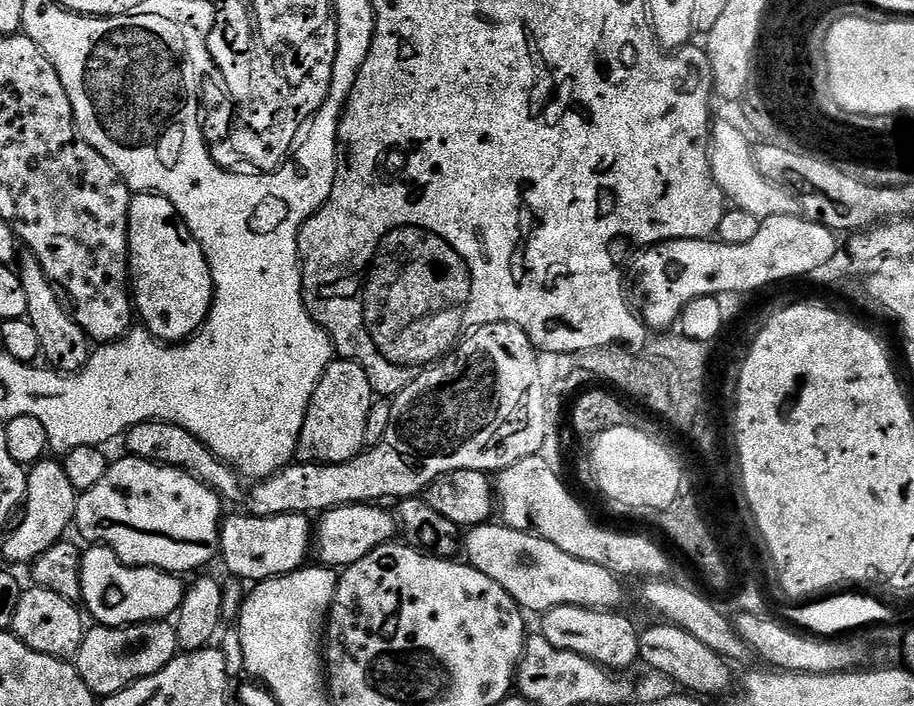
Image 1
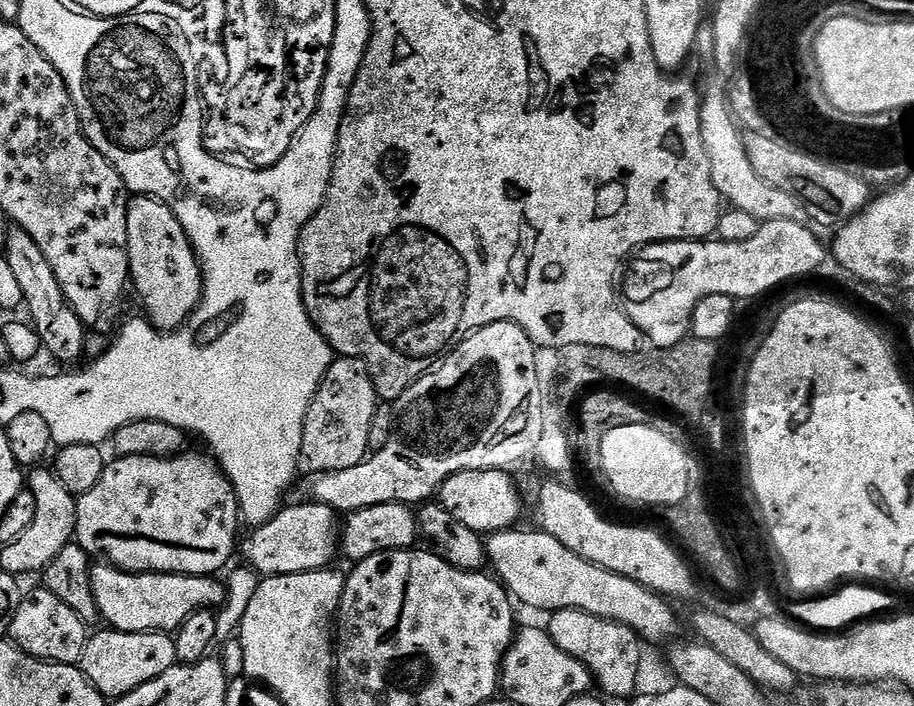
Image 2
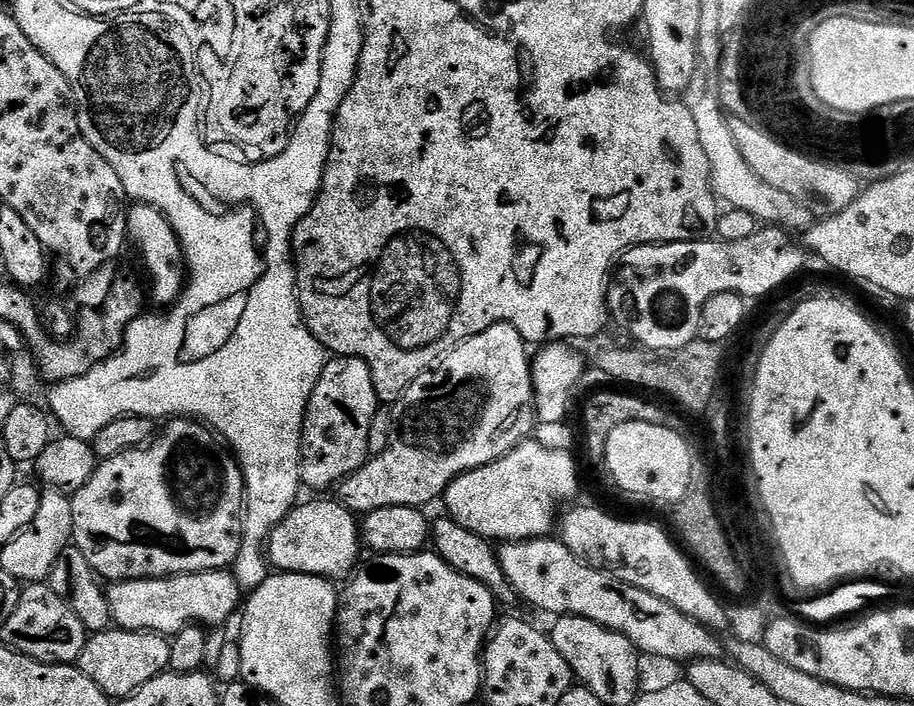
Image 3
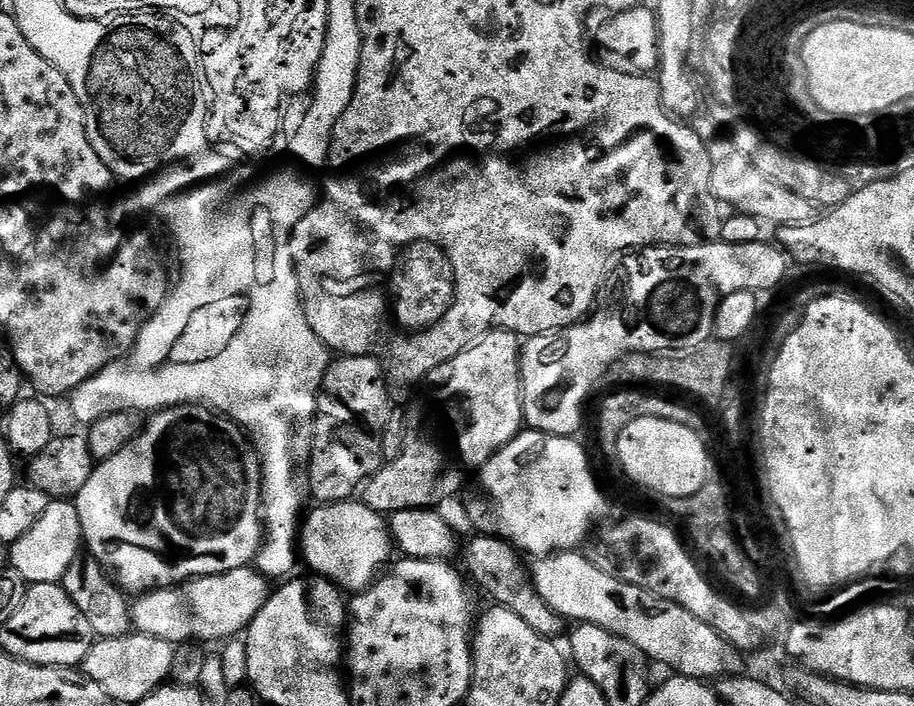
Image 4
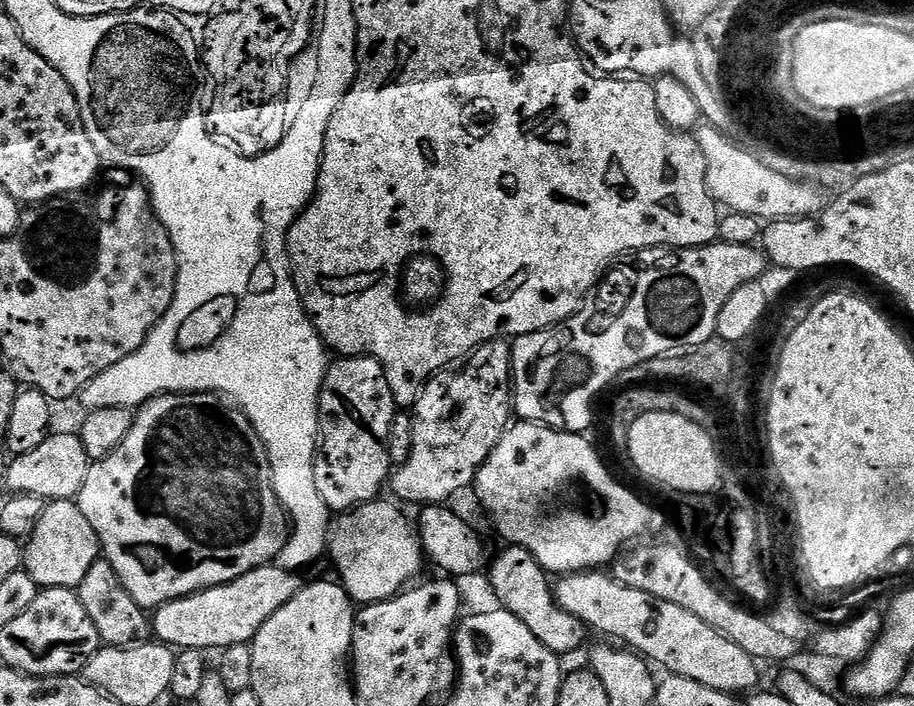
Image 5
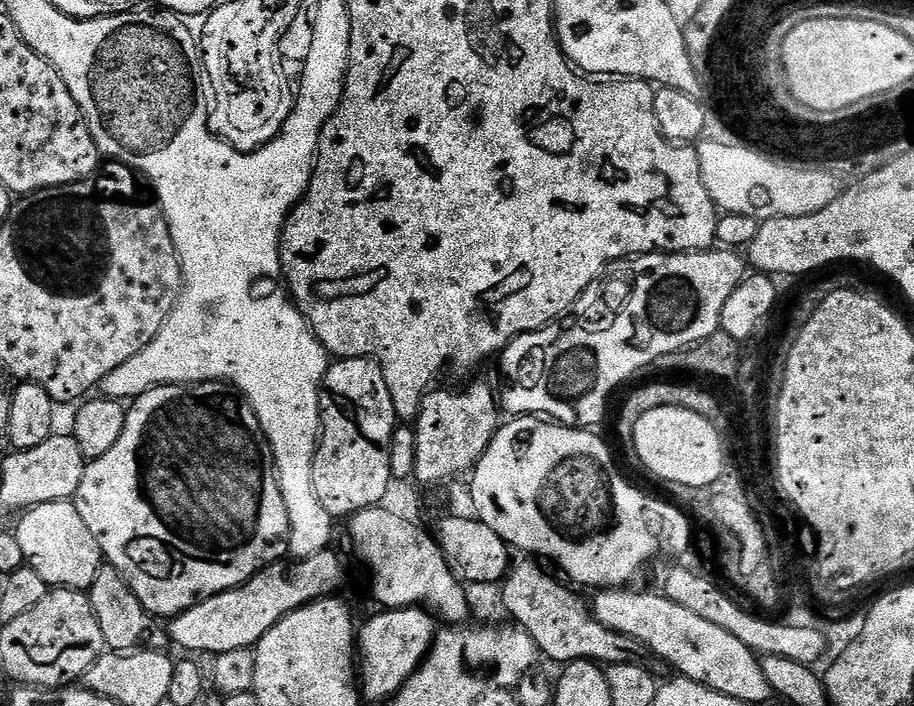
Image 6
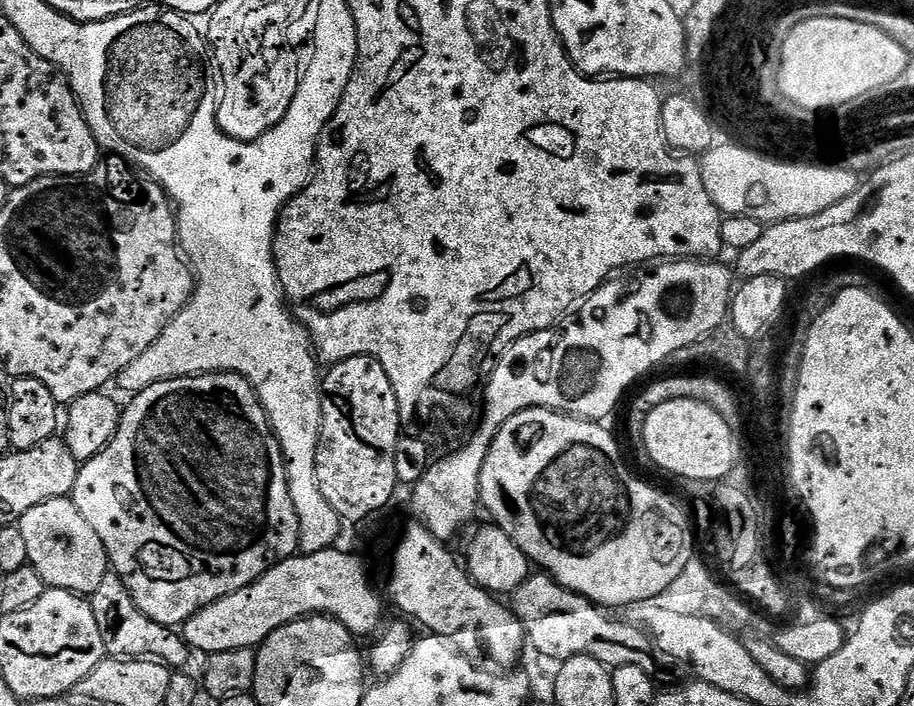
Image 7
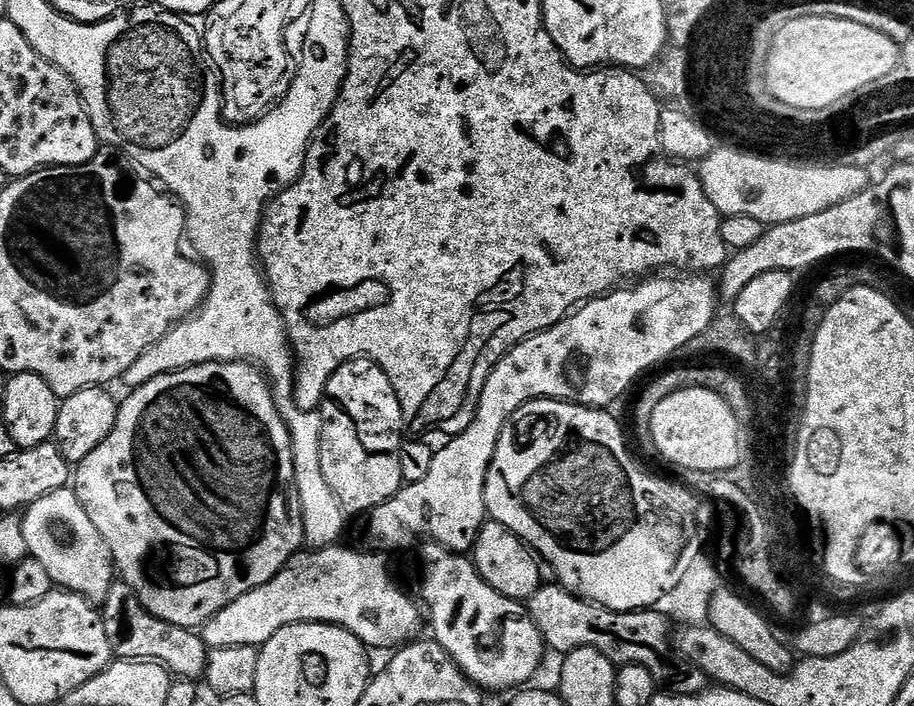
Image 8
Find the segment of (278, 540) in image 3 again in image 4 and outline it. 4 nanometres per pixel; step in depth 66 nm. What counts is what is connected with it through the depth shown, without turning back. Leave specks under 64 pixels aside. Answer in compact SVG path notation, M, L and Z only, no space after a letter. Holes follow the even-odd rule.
M355 499L316 506L316 509L307 516L308 513L303 517L302 535L298 540L299 547L301 549L304 547L304 554L302 550L303 563L305 560L317 572L315 574L317 577L335 582L345 593L359 594L365 592L367 588L371 588L377 577L385 571L389 561L393 559L394 541L389 521L381 513L375 512L370 506L357 502Z

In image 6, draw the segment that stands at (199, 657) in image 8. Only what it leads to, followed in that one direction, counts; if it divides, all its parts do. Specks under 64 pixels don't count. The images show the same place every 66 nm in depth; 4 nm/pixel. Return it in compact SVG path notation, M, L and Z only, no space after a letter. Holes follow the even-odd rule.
M111 566L101 567L86 595L92 603L94 618L98 618L98 626L102 626L102 638L107 651L131 652L141 646L151 646L156 650L169 647L170 637L167 631L163 627L156 628L157 621L152 613L144 609L142 602L138 602L138 598L128 589L128 584L118 569Z

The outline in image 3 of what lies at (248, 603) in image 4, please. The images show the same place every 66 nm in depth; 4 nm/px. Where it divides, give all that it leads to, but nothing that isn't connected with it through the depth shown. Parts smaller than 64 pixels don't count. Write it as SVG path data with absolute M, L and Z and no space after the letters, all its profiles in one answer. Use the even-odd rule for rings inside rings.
M228 570L187 572L184 576L161 576L155 580L117 580L109 583L106 591L115 627L122 628L125 632L159 632L161 636L171 638L193 625L224 624L235 612L237 615L242 604L240 584L230 573Z

